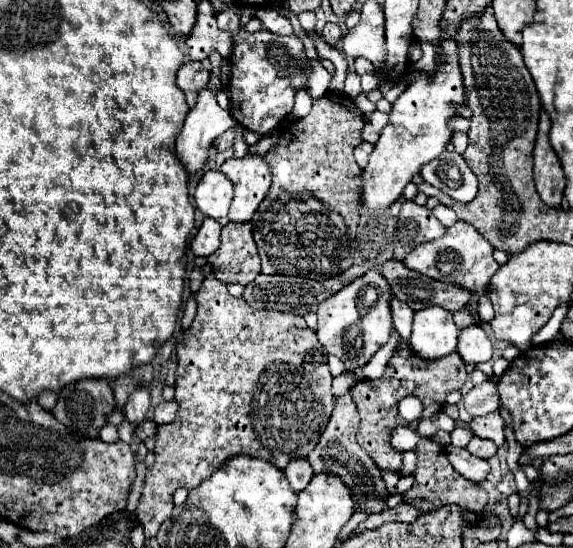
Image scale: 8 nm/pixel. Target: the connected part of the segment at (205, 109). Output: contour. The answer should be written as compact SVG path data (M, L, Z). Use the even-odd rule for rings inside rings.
M202 89L202 91L198 93L198 103L196 103L196 107L188 113L186 123L184 123L182 131L178 133L176 145L174 145L176 157L178 157L178 161L182 163L184 171L186 171L188 175L200 173L200 171L204 169L204 165L208 163L208 149L210 149L212 141L214 141L218 135L222 135L224 131L232 129L234 125L236 125L236 119L234 119L230 113L226 113L226 111L218 105L216 93L210 91L210 89Z

